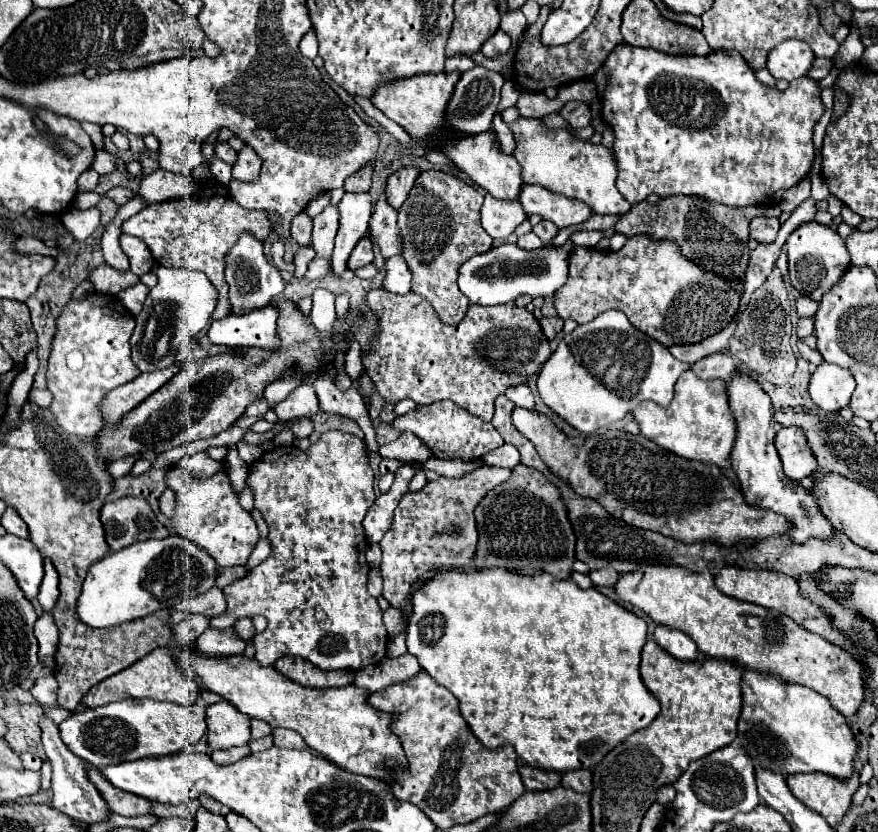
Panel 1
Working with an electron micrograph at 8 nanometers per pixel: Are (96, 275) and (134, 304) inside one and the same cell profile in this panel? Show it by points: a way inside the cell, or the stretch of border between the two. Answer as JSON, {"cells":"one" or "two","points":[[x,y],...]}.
{"cells":"two","points":[[117,297],[120,292],[123,292],[124,290],[127,290],[141,282]]}

